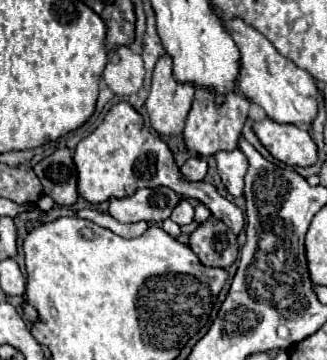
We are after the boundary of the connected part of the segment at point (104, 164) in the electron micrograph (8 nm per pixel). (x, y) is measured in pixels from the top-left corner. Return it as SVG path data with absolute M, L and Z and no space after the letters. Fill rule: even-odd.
M119 101L117 105L113 105L107 111L103 123L89 137L79 141L73 161L79 171L79 195L85 197L89 203L97 205L109 201L109 197L129 197L141 187L165 185L185 199L191 197L201 201L217 219L229 225L235 233L245 227L243 211L229 199L221 197L213 185L207 185L203 181L185 181L181 177L181 171L167 143L143 125L143 117L127 101Z

